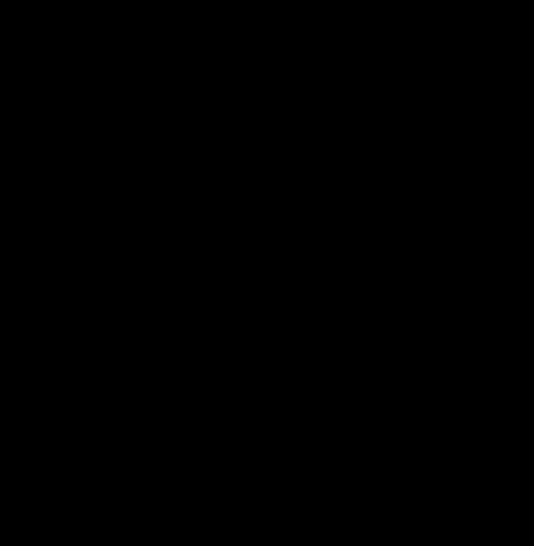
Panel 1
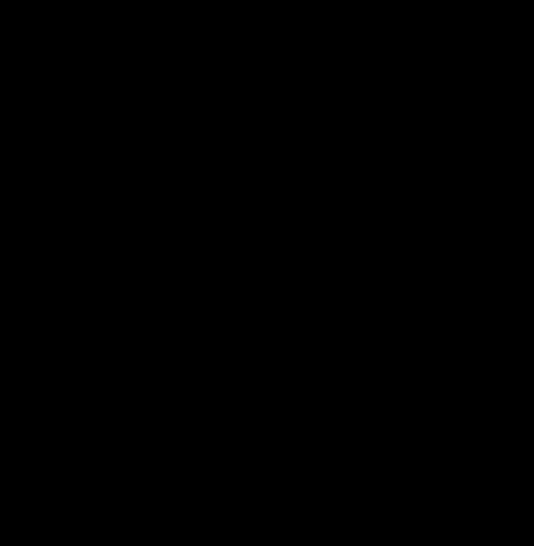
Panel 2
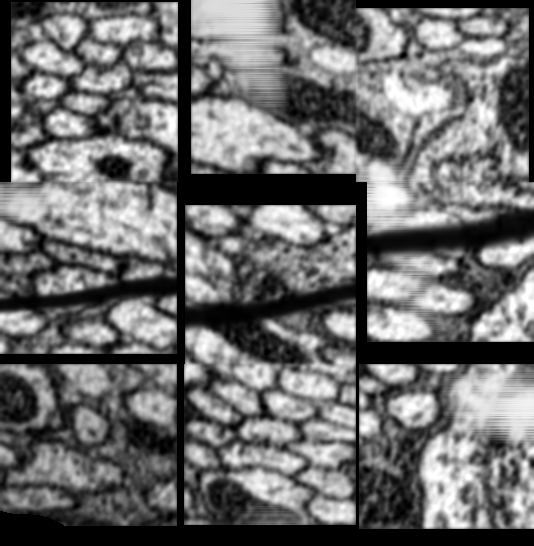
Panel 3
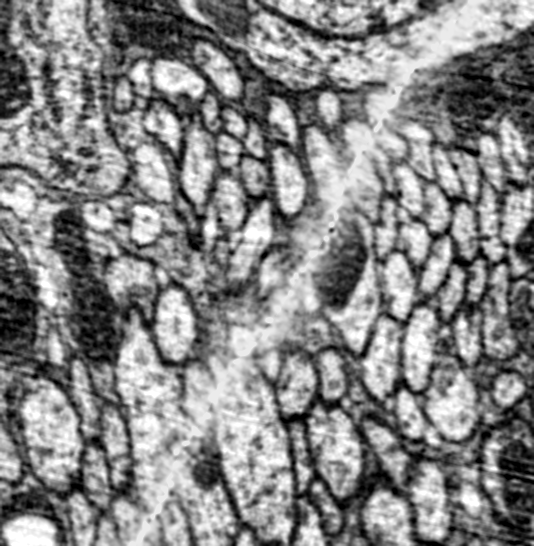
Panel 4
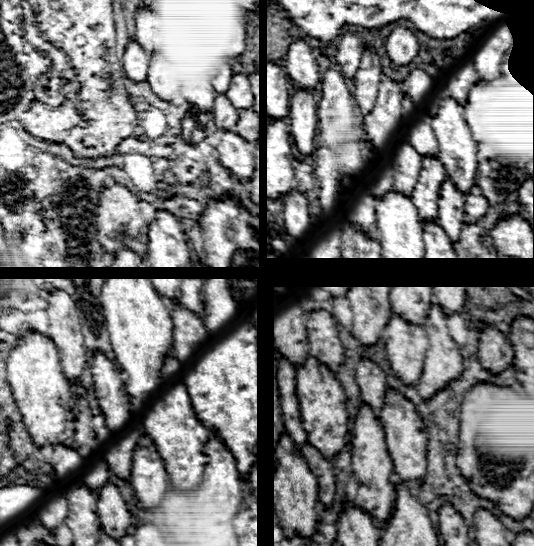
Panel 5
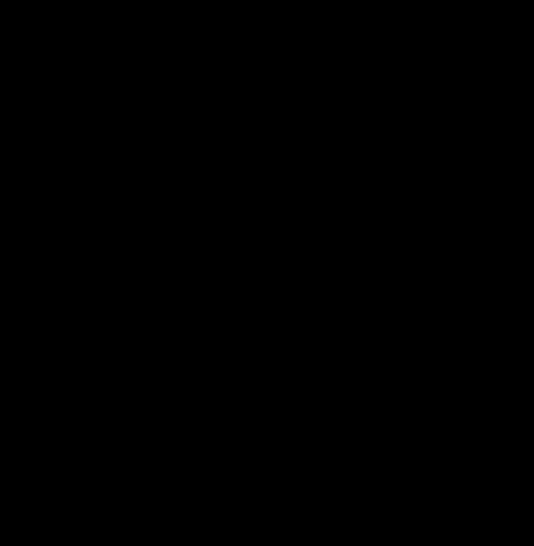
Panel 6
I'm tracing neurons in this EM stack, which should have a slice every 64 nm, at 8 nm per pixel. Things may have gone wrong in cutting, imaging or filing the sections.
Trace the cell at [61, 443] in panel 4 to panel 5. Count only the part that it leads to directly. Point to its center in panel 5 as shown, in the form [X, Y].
[35, 378]

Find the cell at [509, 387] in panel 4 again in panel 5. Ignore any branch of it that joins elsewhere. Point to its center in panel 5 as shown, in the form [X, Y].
[496, 352]

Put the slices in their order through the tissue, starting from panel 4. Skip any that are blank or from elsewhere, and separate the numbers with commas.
4, 3, 5

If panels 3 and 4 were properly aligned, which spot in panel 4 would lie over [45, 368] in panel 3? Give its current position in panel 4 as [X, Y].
[474, 433]

